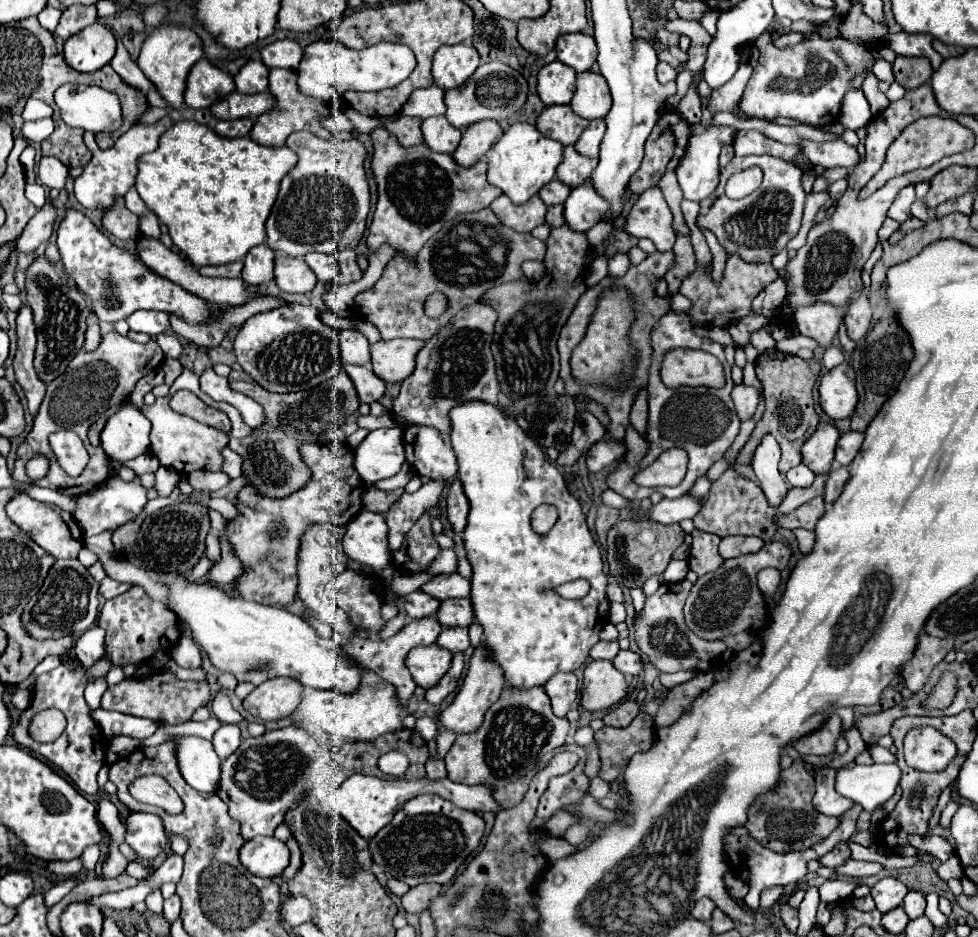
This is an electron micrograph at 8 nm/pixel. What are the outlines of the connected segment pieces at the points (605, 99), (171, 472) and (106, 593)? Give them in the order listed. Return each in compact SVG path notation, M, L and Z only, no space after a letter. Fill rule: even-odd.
M590 70L578 74L576 92L570 106L578 116L586 120L604 118L612 106L612 98L610 98L604 76Z
M160 466L155 473L155 486L154 488L159 493L160 497L168 497L177 482L181 479L181 474L172 468Z
M104 578L102 582L100 582L100 594L106 598L106 600L110 600L110 598L116 598L118 594L122 594L122 592L128 592L128 588L130 588L132 584L122 584L122 582L116 582L116 580L112 580L112 578Z

